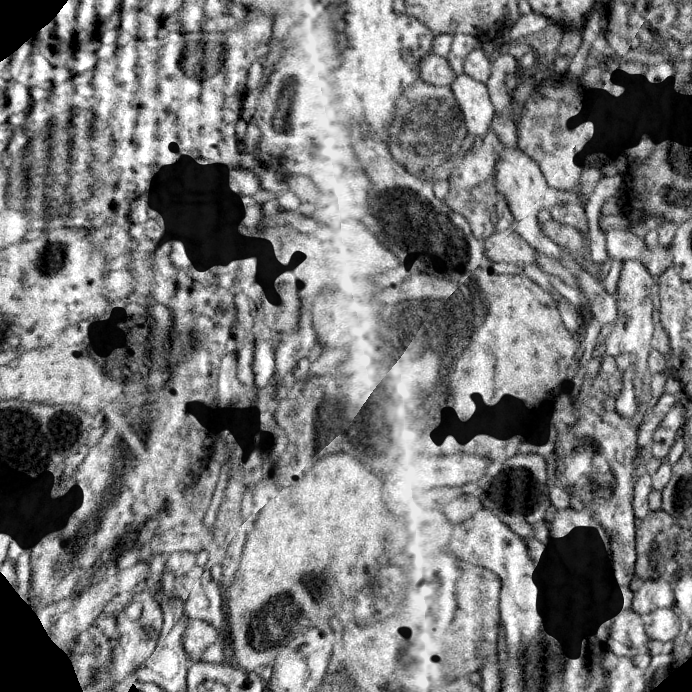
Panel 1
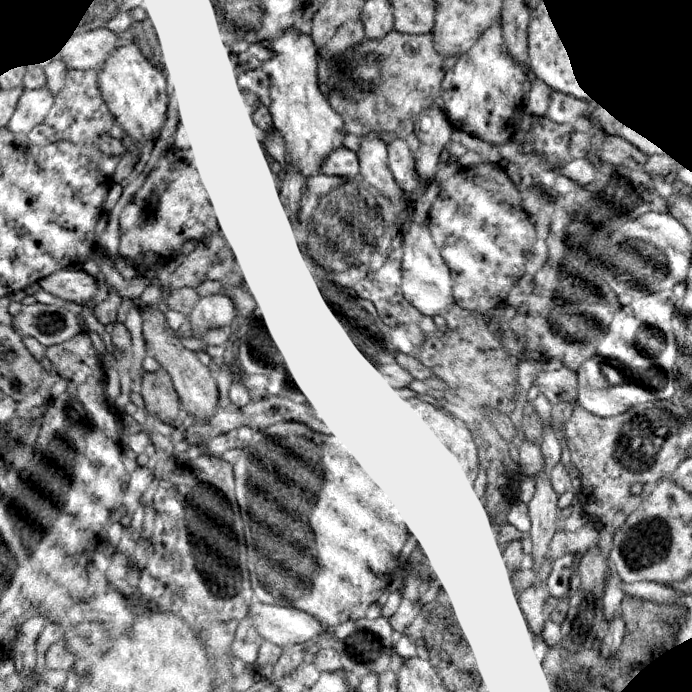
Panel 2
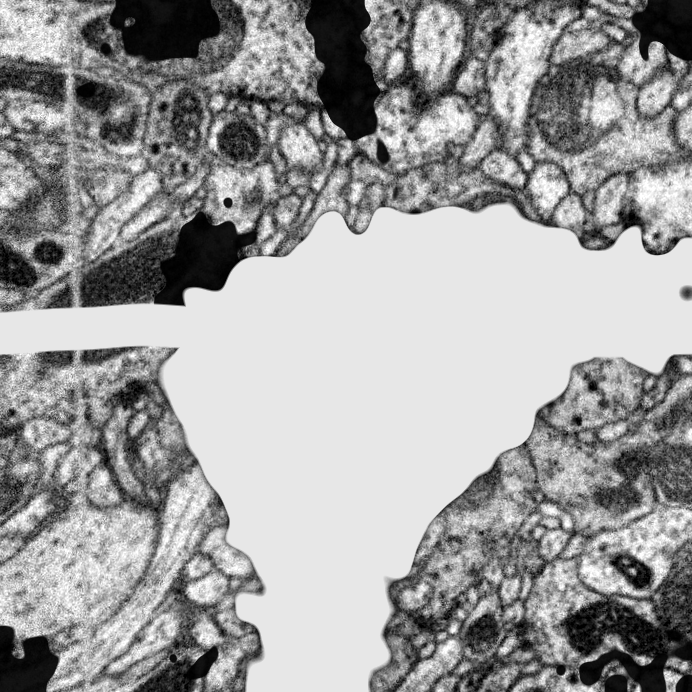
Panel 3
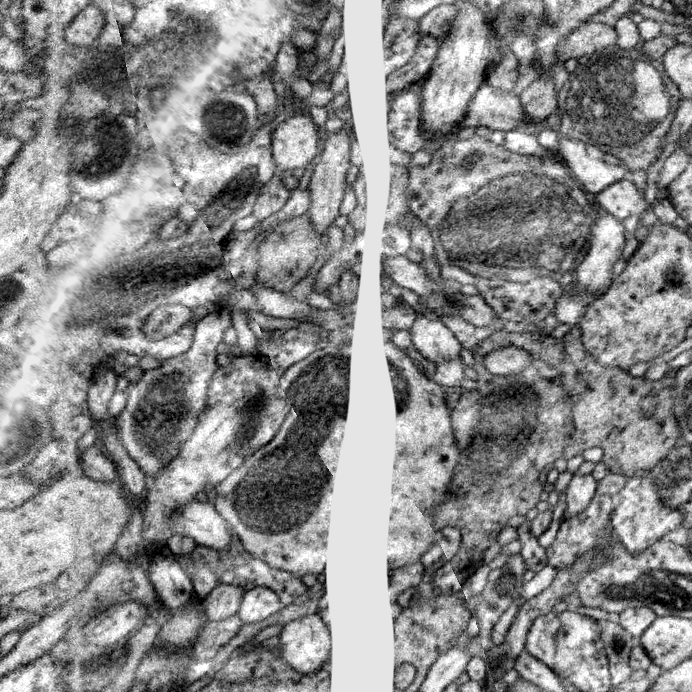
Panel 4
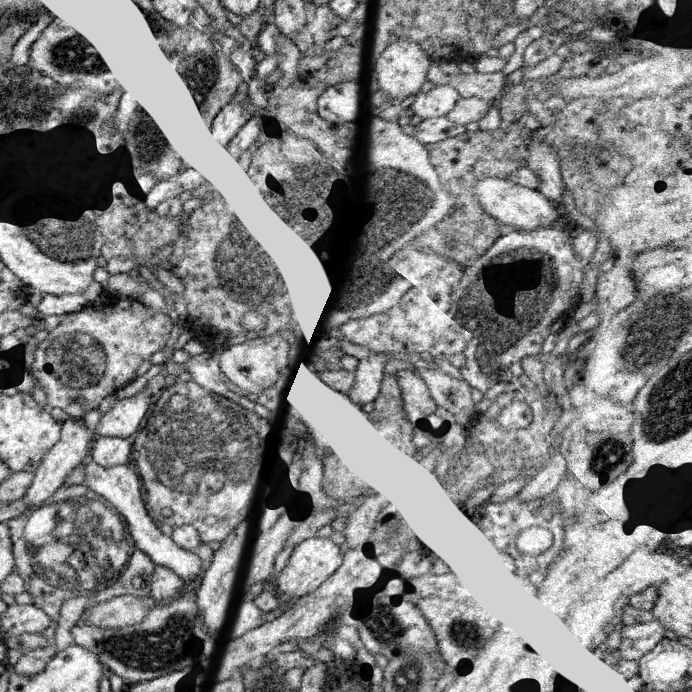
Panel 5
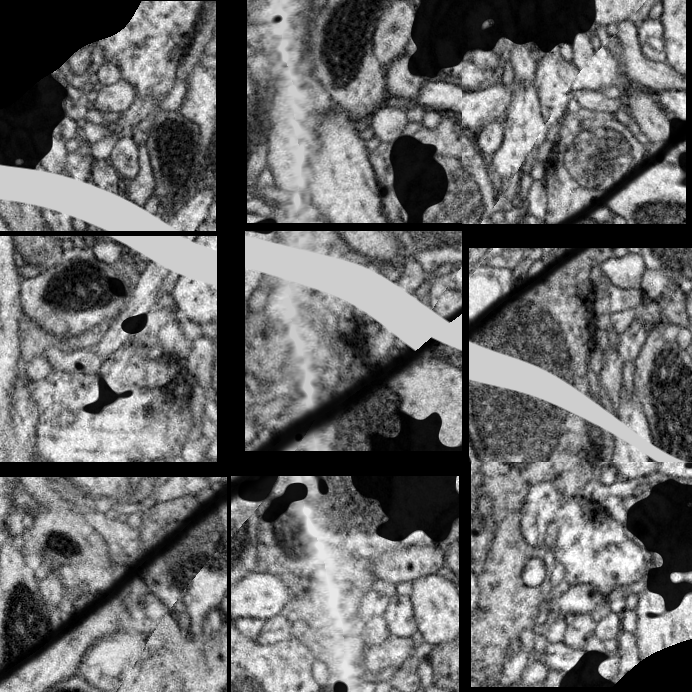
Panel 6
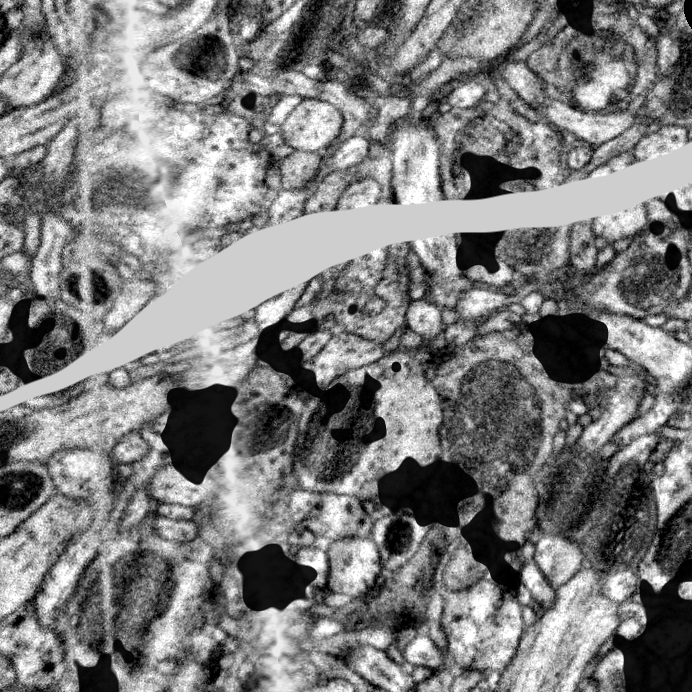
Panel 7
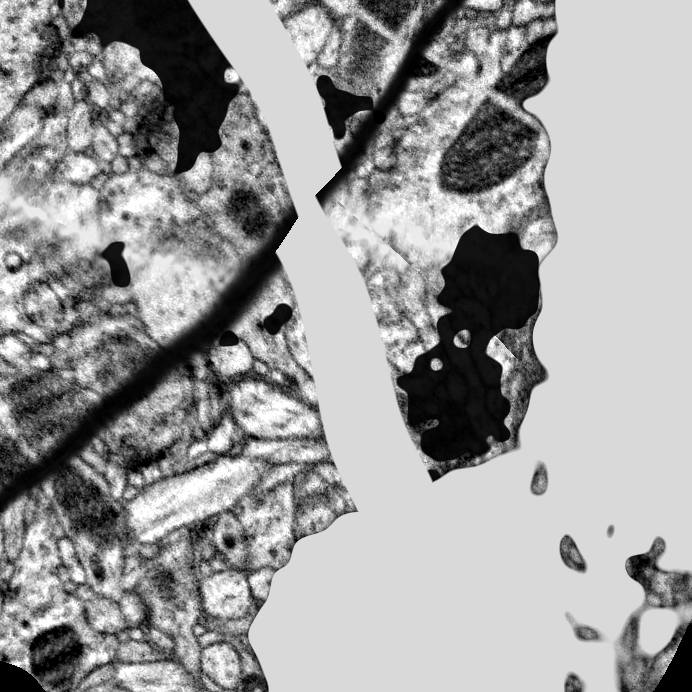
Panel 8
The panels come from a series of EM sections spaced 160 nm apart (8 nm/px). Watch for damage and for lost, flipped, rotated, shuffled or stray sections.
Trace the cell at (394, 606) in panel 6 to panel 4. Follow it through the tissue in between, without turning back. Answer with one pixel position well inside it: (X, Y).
(260, 603)

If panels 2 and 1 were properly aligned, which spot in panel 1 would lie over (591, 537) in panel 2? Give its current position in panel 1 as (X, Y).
(689, 404)

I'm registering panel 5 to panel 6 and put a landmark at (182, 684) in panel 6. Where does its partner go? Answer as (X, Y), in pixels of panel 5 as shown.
(655, 204)

